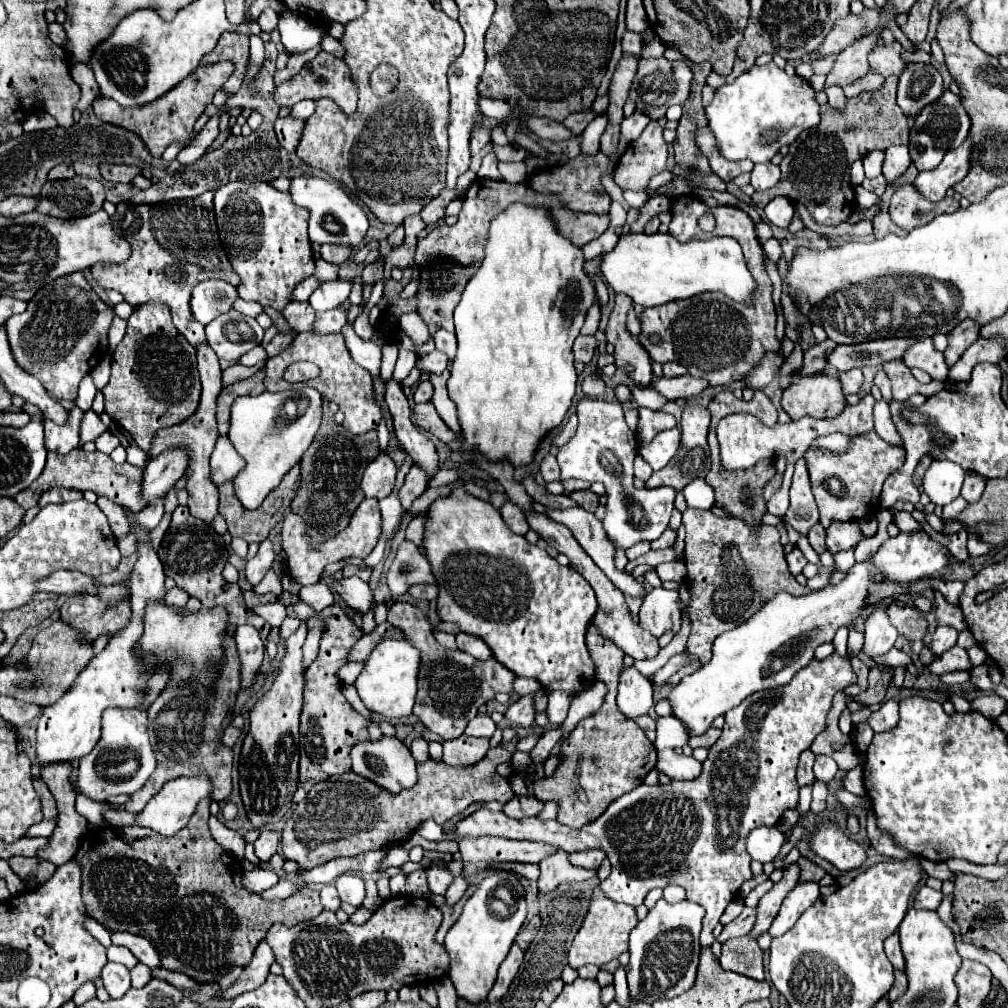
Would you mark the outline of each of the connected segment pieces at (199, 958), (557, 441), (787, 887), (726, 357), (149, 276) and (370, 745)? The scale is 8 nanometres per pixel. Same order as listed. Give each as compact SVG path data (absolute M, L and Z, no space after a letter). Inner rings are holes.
M204 798L196 808L196 814L190 818L188 826L184 826L178 834L166 838L160 834L150 834L132 844L124 842L114 834L112 828L96 828L86 834L80 850L76 852L76 860L84 870L82 884L82 900L86 904L88 914L96 922L104 922L104 926L112 932L132 932L142 934L152 942L152 946L160 954L160 962L168 970L178 970L188 974L198 982L216 982L224 976L224 968L228 966L246 966L252 960L254 948L264 940L268 928L274 922L290 924L306 922L316 918L324 908L320 904L320 894L310 888L302 888L286 900L266 902L258 894L244 890L240 876L242 868L214 842L208 830L210 818L210 798Z
M573 414L569 418L568 423L562 429L560 434L555 436L555 438L553 439L552 442L553 445L562 447L564 444L566 444L574 436L577 425L578 425L578 417L576 414Z
M792 864L788 870L784 870L782 880L780 880L778 884L774 884L774 888L760 898L758 908L756 908L756 912L758 912L756 924L754 924L754 928L750 930L750 934L748 934L750 938L758 938L760 934L764 934L764 932L770 928L774 916L778 914L778 910L780 910L780 906L782 906L782 900L784 900L784 898L788 896L788 892L796 886L798 876L800 876L800 868L798 868L796 864Z
M694 194L676 196L670 200L672 222L668 226L668 232L680 242L708 240L714 236L736 238L744 250L748 270L752 270L752 276L756 278L756 298L752 298L752 306L740 306L738 302L724 298L724 294L698 294L696 298L688 298L688 302L668 302L668 306L646 308L638 316L642 326L638 342L644 346L644 350L648 350L648 356L654 362L660 364L676 362L688 368L688 374L696 378L706 378L710 380L712 386L720 386L744 378L762 360L766 352L780 350L780 342L776 340L776 308L772 302L772 282L764 268L766 254L756 238L752 218L740 208L732 206L708 208L706 204L696 200L698 198ZM706 212L712 212L716 218L716 228L712 232L702 232L698 226L698 218ZM652 332L656 332L662 338L660 346L654 346L648 340L648 334Z
M204 192L196 198L170 200L160 204L116 204L112 226L116 234L122 234L132 244L132 256L116 266L96 264L90 268L94 280L104 290L120 292L124 300L134 308L150 300L168 304L174 326L194 348L198 348L198 344L204 344L206 336L204 326L198 324L190 312L192 286L208 278L220 278L232 286L240 284L240 278L234 274L220 240L214 238L218 236L218 228L214 220L212 198L214 192Z
M384 736L380 742L360 742L352 748L352 770L370 782L376 782L382 790L388 790L390 794L398 794L400 790L412 788L418 782L416 774L416 760L410 754L410 750L398 740L398 738L388 738Z

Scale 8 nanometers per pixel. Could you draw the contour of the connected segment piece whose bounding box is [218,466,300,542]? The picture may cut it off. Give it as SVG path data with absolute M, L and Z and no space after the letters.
M294 466L286 476L284 480L280 482L280 486L276 490L272 490L272 494L268 494L268 498L262 502L262 506L258 510L244 510L240 506L240 502L234 498L234 488L232 488L232 482L226 482L222 484L218 490L220 490L220 516L226 520L228 524L228 532L232 536L238 536L238 538L244 538L246 542L262 542L268 538L270 530L282 520L284 512L290 508L290 502L292 498L296 496L296 490L300 486L300 466Z

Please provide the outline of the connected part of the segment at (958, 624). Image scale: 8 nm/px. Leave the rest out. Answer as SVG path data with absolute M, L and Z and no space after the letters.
M936 590L934 594L936 594L934 602L936 602L936 610L938 610L938 618L936 618L936 622L938 622L938 624L944 624L944 626L946 626L946 624L948 624L948 626L954 626L958 632L962 632L962 630L966 628L962 610L960 610L958 606L948 604L946 598L944 598L938 590Z

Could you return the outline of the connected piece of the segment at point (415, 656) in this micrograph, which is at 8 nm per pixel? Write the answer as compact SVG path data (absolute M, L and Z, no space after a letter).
M384 640L380 642L368 660L364 662L362 672L358 674L354 688L358 690L364 706L384 718L404 718L412 714L416 698L416 678L420 668L420 652L406 640Z

